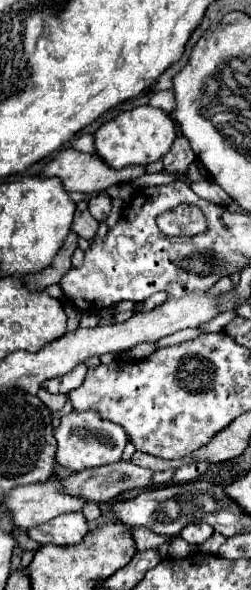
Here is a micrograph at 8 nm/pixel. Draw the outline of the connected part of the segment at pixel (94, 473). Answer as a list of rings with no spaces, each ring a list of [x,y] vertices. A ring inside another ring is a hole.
[[[132,462],[106,464],[72,474],[66,482],[74,494],[82,494],[86,502],[108,502],[132,488],[150,488],[154,470],[136,466]]]

